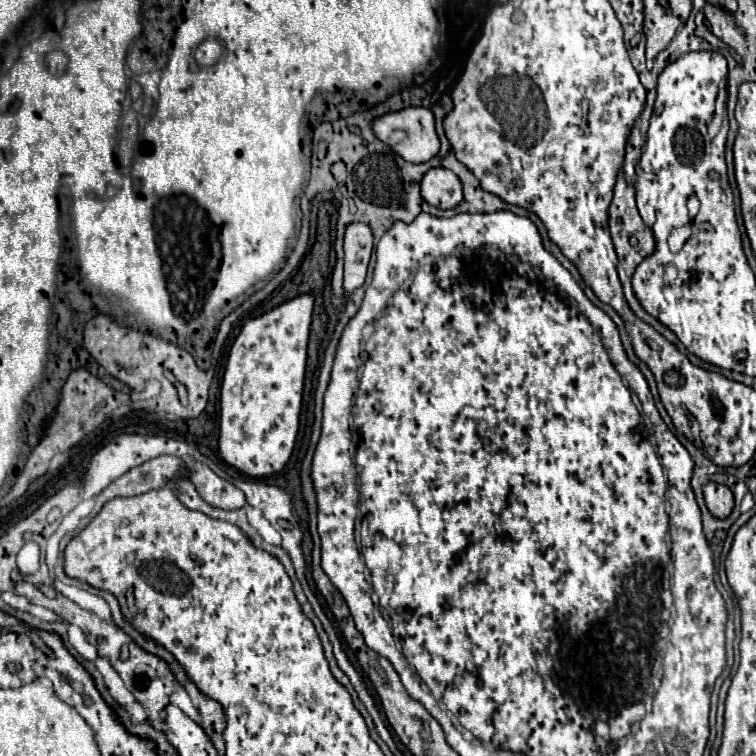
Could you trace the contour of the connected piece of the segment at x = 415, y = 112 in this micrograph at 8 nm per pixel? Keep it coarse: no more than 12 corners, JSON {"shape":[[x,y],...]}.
{"shape":[[405,108],[373,122],[381,142],[393,130],[405,140],[397,154],[427,162],[439,152],[433,112]]}

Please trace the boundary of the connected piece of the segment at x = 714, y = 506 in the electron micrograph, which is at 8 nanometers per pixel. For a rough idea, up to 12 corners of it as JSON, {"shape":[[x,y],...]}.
{"shape":[[707,482],[703,496],[709,512],[727,518],[733,510],[733,492]]}

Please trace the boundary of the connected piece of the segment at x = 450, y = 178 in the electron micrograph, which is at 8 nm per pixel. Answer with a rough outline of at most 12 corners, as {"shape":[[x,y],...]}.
{"shape":[[431,168],[421,196],[435,208],[463,200],[461,180],[447,168]]}

